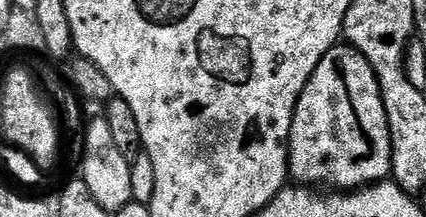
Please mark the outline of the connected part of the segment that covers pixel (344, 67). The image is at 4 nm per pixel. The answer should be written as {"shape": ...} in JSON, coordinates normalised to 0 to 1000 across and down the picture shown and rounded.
{"shape":[[[796,203],[742,295],[742,332],[723,369],[714,424],[704,424],[685,535],[685,590],[676,641],[681,719],[678,816],[721,866],[782,866],[819,885],[918,816],[920,664],[911,535],[901,516],[901,461],[892,442],[892,387],[845,235],[819,203]]]}

